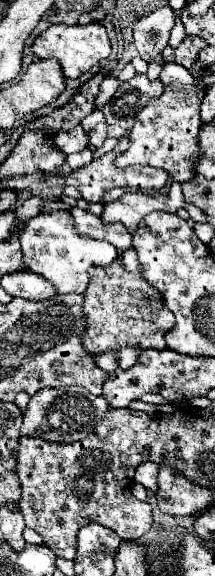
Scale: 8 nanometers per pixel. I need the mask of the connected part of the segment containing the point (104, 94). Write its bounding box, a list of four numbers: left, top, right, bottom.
[96,75,120,107]

